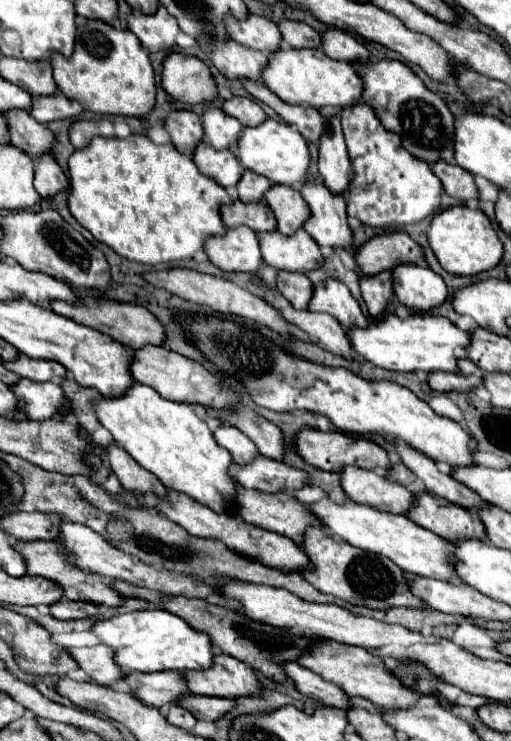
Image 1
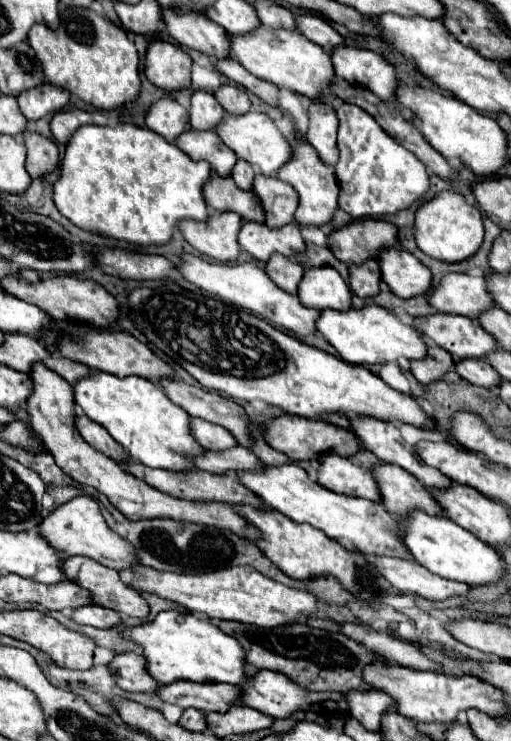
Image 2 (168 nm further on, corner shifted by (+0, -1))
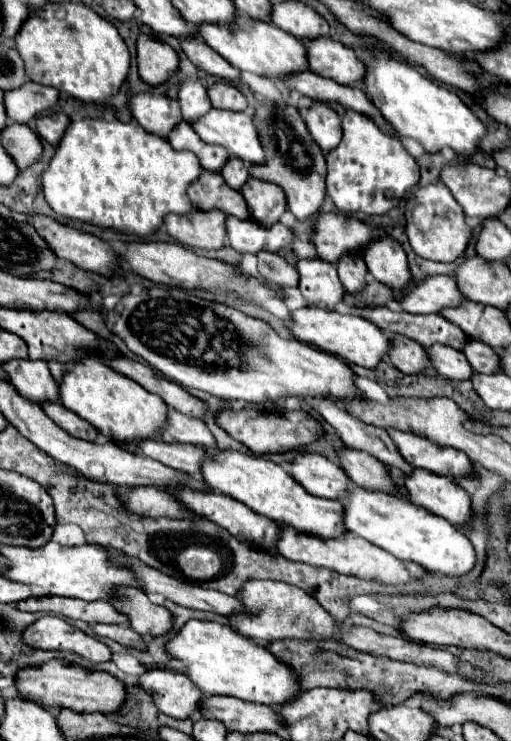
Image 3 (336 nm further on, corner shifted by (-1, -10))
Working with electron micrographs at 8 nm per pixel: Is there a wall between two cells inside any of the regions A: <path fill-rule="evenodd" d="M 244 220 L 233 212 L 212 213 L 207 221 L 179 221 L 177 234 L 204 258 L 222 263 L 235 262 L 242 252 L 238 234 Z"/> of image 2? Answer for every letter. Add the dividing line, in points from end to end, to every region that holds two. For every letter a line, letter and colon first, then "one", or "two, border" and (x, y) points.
A: one

